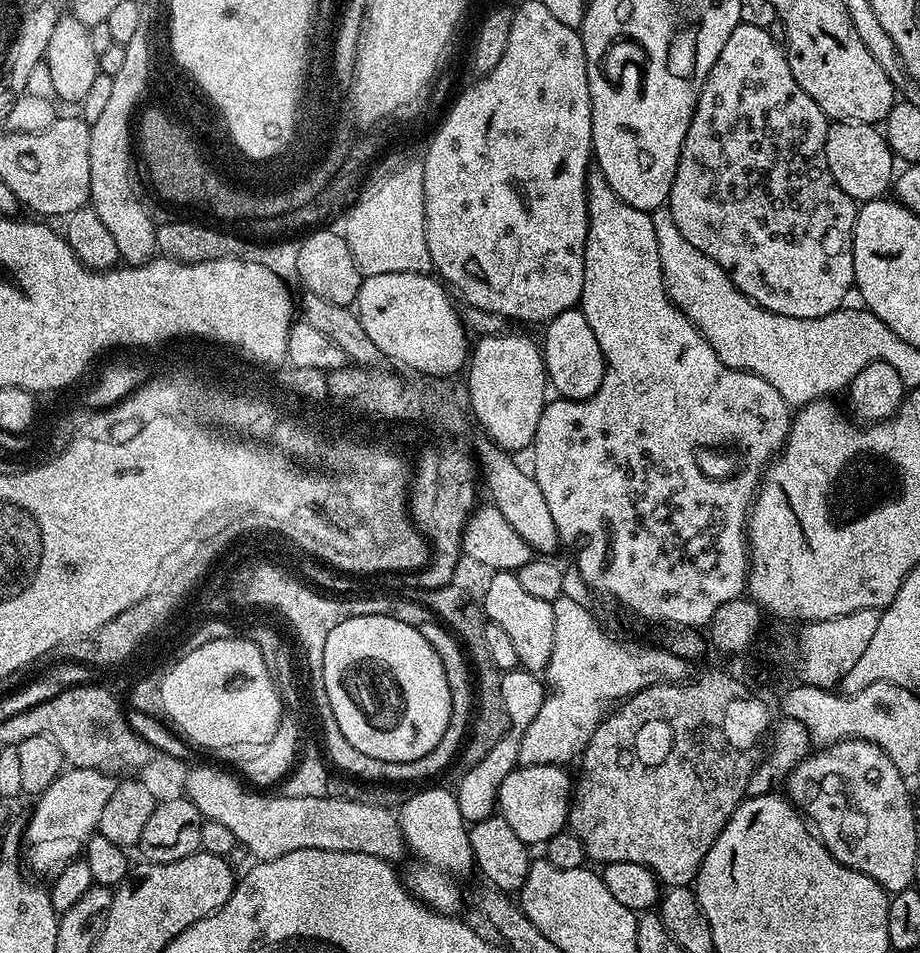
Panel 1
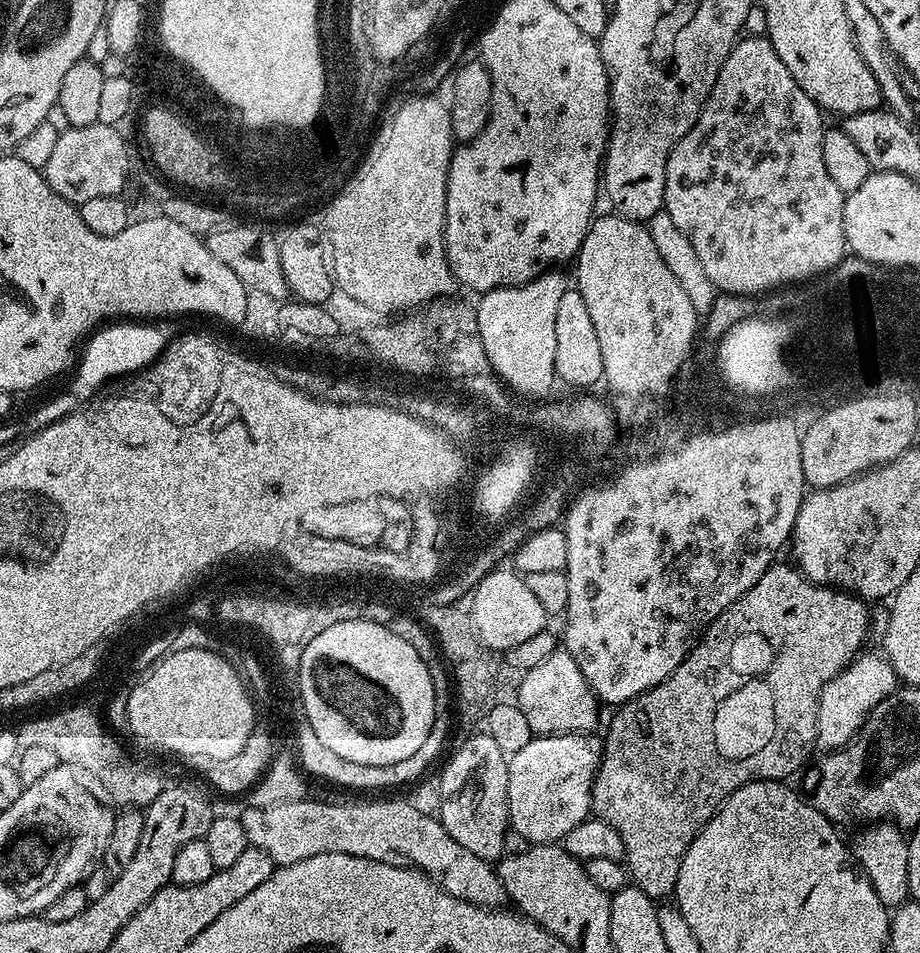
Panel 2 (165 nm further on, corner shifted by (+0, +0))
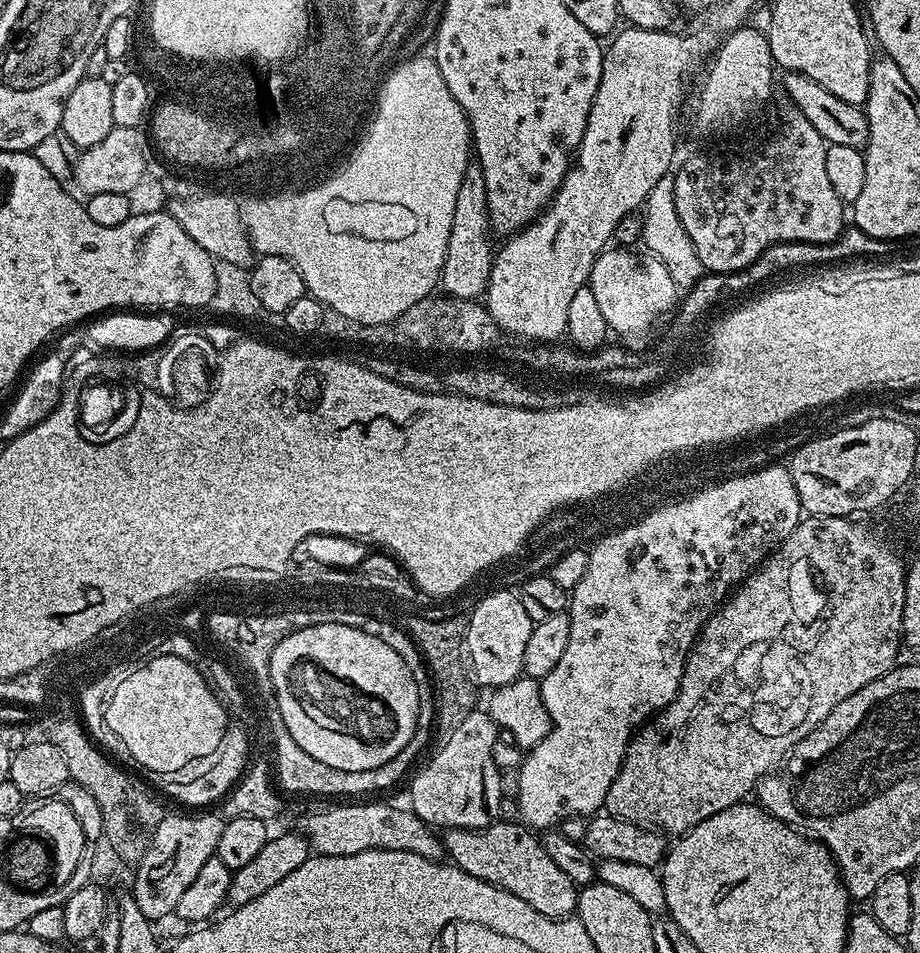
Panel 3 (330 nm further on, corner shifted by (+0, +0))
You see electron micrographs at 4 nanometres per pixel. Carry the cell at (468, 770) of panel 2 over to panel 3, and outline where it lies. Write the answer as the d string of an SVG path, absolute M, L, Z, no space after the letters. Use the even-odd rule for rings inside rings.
M484 710L471 712L446 737L446 742L412 780L410 811L429 827L482 829L499 817L502 782L494 748L500 735L496 723Z

